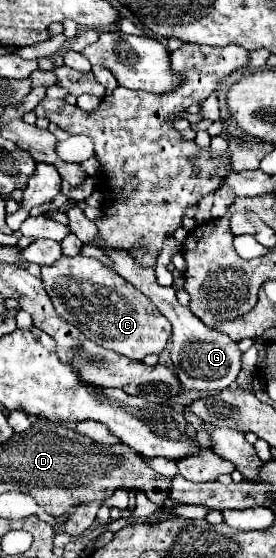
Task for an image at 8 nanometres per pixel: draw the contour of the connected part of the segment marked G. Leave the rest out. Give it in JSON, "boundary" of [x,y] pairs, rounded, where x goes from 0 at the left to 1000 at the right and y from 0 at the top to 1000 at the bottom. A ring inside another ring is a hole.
{"boundary":[[[257,373],[243,380],[250,387],[250,409],[257,416],[301,434],[301,437],[330,437],[351,441],[359,448],[373,448],[388,455],[388,462],[409,470],[409,484],[453,498],[467,509],[482,509],[496,520],[511,520],[533,534],[547,534],[547,541],[576,552],[576,559],[620,577],[627,584],[627,599],[620,599],[620,652],[641,667],[649,685],[685,695],[685,699],[764,699],[764,703],[793,703],[830,695],[866,667],[880,663],[880,649],[873,638],[880,631],[859,624],[859,613],[837,609],[822,599],[801,599],[757,584],[743,584],[721,570],[707,570],[707,563],[678,552],[656,548],[634,534],[634,516],[598,516],[569,509],[569,495],[554,480],[525,480],[504,477],[489,470],[482,459],[467,459],[460,448],[446,444],[402,444],[373,434],[351,434],[351,405],[308,391],[308,384],[293,380],[293,373]]]}

